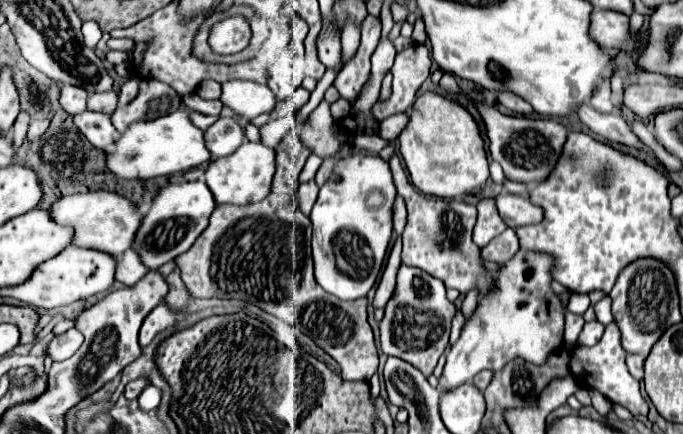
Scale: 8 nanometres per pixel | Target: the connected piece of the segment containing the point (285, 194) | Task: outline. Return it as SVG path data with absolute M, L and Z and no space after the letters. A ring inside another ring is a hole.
M293 128L275 148L275 154L277 154L277 172L275 172L273 188L269 196L257 204L247 204L247 206L219 204L211 214L207 230L195 240L189 252L177 256L175 264L181 270L181 278L193 298L235 298L235 300L251 302L259 306L261 310L289 322L291 326L297 326L303 334L307 334L319 348L323 348L341 366L343 380L367 382L377 372L377 366L379 366L373 332L371 332L371 326L367 324L367 298L361 298L355 302L337 300L335 296L329 296L315 282L315 276L313 276L313 260L309 252L311 222L307 224L309 218L301 214L297 206L299 174L311 150L301 142L297 128Z

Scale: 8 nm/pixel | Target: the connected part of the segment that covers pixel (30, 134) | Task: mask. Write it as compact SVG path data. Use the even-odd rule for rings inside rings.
M33 120L29 124L29 130L27 130L27 140L29 142L31 140L39 140L43 136L43 132L47 130L47 126L49 126L49 120Z

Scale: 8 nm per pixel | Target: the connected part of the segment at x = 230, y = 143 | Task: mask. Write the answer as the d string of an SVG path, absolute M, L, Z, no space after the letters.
M219 118L213 126L205 130L205 146L215 158L233 154L245 138L245 130L233 118Z

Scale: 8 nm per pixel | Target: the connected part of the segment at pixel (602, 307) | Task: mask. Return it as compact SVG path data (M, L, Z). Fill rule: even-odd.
M605 296L603 300L599 300L599 302L595 304L595 316L597 316L597 320L599 320L601 324L609 324L609 322L613 320L613 316L611 316L611 300L609 300L609 296Z

